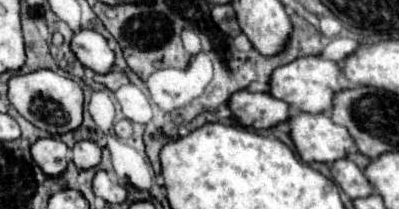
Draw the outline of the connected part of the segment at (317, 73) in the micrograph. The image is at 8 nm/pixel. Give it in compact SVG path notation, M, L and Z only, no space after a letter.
M306 56L306 58L296 58L290 62L290 66L280 66L274 70L272 80L270 80L270 94L278 100L284 100L290 104L290 108L300 110L300 112L328 112L334 106L334 94L342 92L344 86L340 84L344 80L342 66L332 60L324 60L320 56Z

